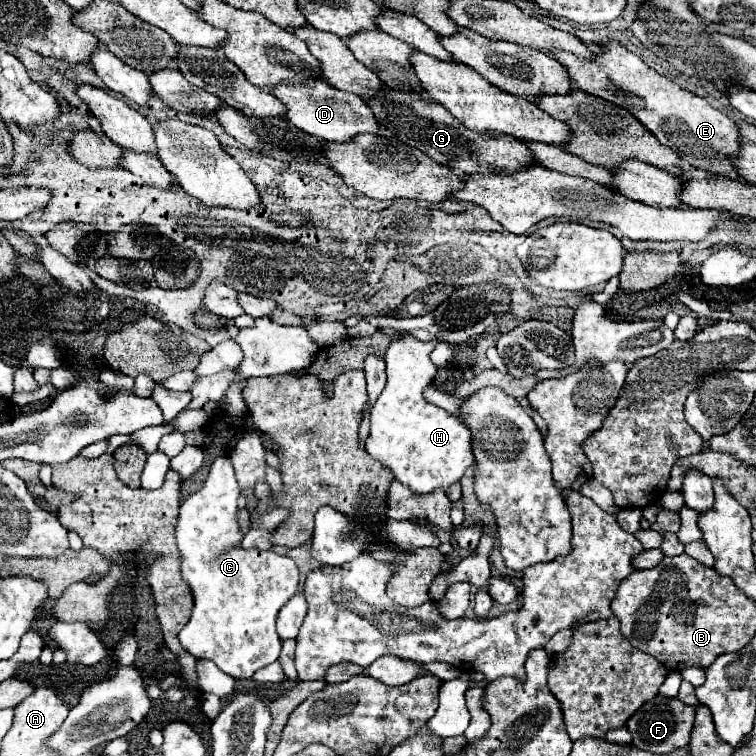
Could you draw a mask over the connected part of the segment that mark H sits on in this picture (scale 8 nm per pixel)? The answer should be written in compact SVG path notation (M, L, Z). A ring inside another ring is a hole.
M411 334L393 340L385 350L387 386L371 408L371 430L365 440L367 452L387 464L395 480L409 486L417 494L433 492L435 488L449 488L461 480L465 470L475 462L471 448L471 432L467 426L447 410L441 410L423 398L423 388L431 384L437 368L429 354L441 340L421 342Z

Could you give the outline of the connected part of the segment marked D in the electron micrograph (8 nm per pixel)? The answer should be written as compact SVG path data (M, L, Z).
M315 80L313 84L307 82L307 86L287 86L287 84L273 86L271 94L285 104L285 114L283 114L285 120L289 120L299 130L329 142L347 142L353 140L357 134L363 132L379 134L381 130L381 124L375 120L373 112L359 96L341 92L329 86L325 80Z

